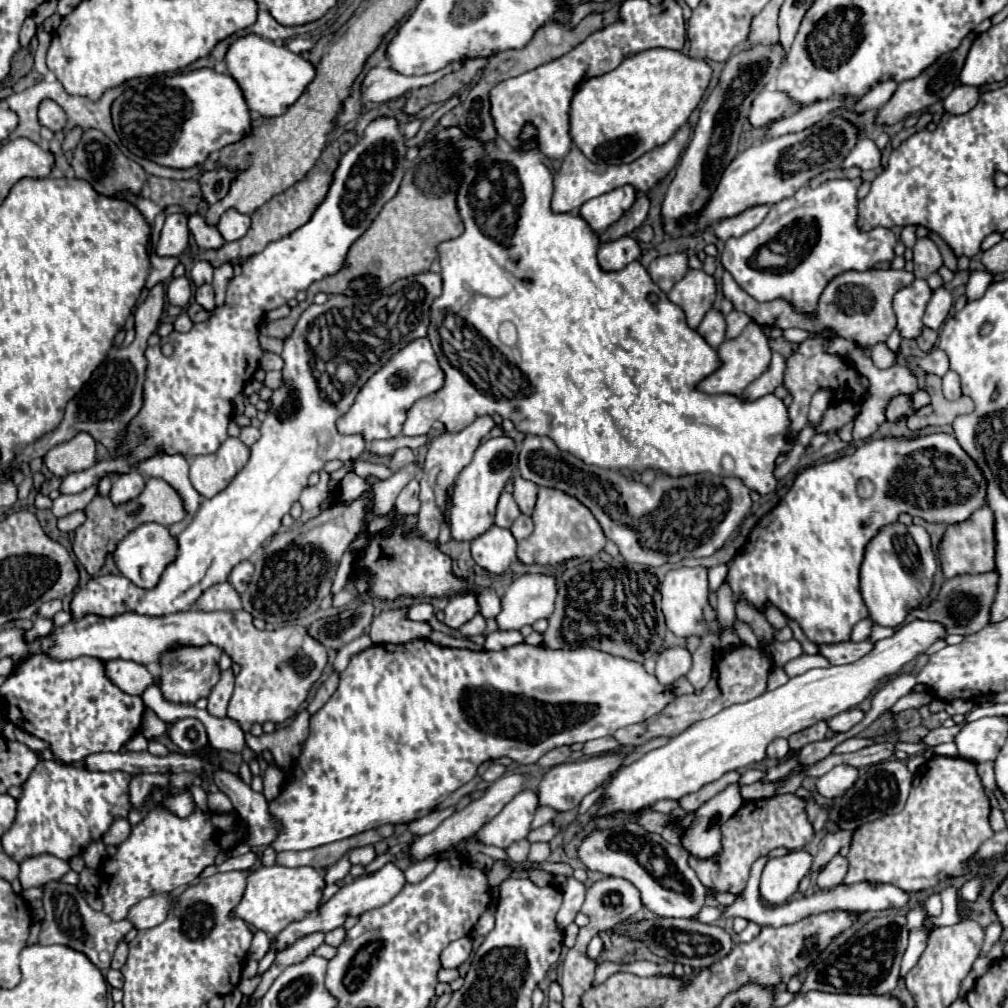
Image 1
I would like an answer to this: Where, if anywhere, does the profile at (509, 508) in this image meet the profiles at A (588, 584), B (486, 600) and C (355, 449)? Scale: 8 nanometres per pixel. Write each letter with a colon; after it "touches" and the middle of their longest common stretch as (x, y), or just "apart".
A: apart
B: apart
C: apart

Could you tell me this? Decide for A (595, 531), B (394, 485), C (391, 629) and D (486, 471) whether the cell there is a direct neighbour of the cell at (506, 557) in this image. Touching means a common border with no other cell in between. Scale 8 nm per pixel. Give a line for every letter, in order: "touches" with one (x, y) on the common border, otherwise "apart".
A: touches (516, 550)
B: apart
C: apart
D: touches (482, 533)

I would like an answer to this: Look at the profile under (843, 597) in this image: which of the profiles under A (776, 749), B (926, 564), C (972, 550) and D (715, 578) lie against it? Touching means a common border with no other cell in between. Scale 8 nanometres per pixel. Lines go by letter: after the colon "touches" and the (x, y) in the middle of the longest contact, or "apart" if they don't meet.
A: apart
B: touches (861, 563)
C: touches (968, 516)
D: touches (727, 571)

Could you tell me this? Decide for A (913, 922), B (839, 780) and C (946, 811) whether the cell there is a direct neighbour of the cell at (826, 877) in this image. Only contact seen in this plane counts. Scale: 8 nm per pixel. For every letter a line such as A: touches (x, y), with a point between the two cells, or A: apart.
A: apart
B: apart
C: touches (846, 870)

